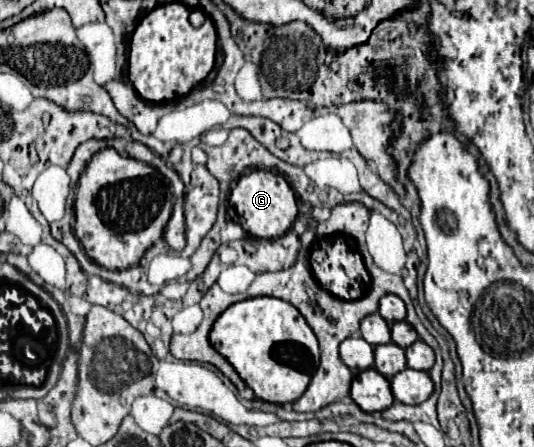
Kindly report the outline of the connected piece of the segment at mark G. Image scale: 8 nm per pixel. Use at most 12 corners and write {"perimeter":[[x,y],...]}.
{"perimeter":[[272,171],[242,175],[232,221],[252,237],[284,235],[298,217],[296,193]]}

